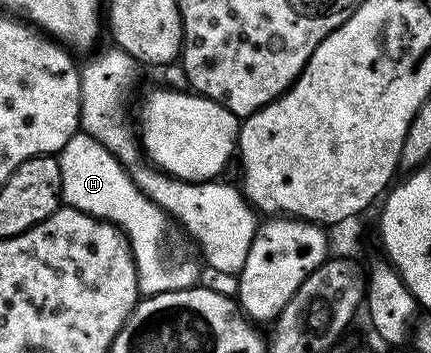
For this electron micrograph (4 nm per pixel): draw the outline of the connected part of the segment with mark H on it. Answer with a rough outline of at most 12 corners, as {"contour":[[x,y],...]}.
{"contour":[[97,139],[60,150],[63,205],[110,222],[141,295],[201,281],[165,210]]}

